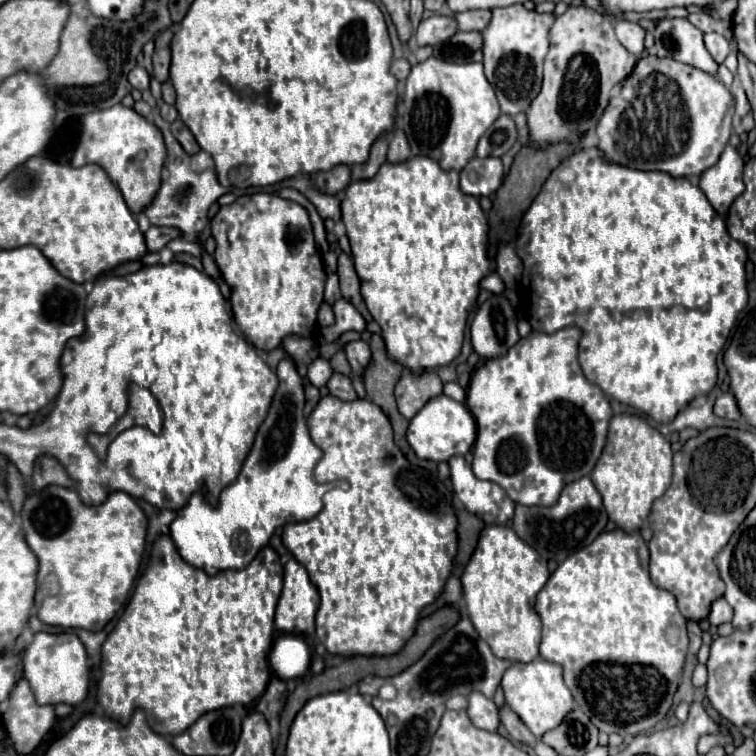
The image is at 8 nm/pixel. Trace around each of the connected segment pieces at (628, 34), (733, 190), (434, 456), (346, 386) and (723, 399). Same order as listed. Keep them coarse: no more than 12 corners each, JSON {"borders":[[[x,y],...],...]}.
{"borders":[[[615,21],[619,43],[633,55],[643,53],[645,29],[637,23]],[[727,145],[699,177],[699,187],[723,217],[743,193],[743,159]],[[447,395],[411,419],[417,457],[449,461],[469,453],[477,427],[471,411]],[[331,375],[327,389],[337,399],[355,401],[349,377]],[[733,393],[717,397],[715,415],[737,421],[741,411]]]}

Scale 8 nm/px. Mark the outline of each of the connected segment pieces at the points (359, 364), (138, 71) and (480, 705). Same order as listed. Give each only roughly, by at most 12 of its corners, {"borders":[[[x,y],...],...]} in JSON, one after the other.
{"borders":[[[365,341],[345,345],[353,373],[361,375],[371,359]],[[135,67],[129,83],[145,91],[149,89],[149,73],[143,67]],[[481,693],[467,697],[467,715],[479,729],[499,729],[499,709]]]}

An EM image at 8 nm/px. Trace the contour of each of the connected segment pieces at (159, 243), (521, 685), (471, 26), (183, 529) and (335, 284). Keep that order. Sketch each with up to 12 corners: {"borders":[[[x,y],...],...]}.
{"borders":[[[151,227],[145,233],[147,249],[161,251],[179,231]],[[557,663],[511,665],[507,705],[535,737],[575,709]],[[491,11],[455,15],[459,31],[483,31]],[[287,359],[239,477],[169,535],[209,575],[245,567],[329,489]],[[327,277],[325,301],[333,305],[339,297],[339,279]]]}

